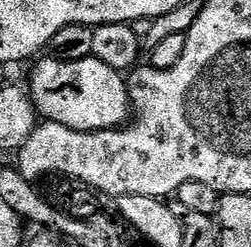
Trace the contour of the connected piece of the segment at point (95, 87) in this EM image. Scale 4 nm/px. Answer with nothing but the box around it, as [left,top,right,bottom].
[28,56,131,132]

